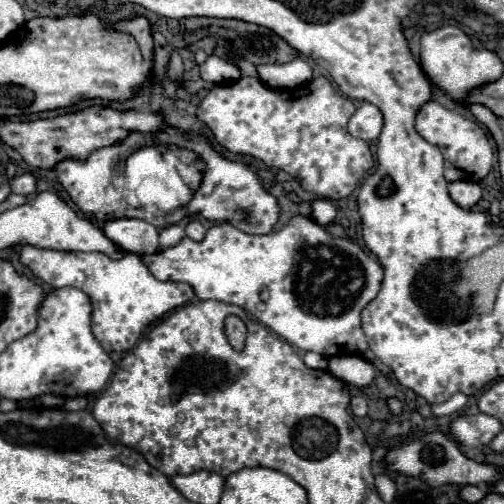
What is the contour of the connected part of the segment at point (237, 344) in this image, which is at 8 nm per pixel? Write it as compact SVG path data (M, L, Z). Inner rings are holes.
M229 316L227 322L225 322L225 334L227 334L227 338L229 338L229 342L231 342L233 348L237 348L237 350L243 348L245 334L247 334L243 320L239 320L237 316Z

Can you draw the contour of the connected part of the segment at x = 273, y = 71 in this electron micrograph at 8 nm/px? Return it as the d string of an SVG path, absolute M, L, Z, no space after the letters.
M295 58L287 64L261 64L261 66L257 66L257 74L259 74L261 82L267 84L269 88L287 90L287 88L297 88L297 86L303 86L305 82L309 82L311 66L305 60Z

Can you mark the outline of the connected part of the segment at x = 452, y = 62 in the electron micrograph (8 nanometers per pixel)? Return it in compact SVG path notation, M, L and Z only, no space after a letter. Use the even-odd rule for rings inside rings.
M446 25L425 32L420 44L419 60L423 72L455 102L461 102L473 86L493 82L503 74L503 62L497 58L497 54L489 50L473 50L470 38L459 26Z

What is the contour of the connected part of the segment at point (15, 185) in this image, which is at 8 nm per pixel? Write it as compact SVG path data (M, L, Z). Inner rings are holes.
M23 172L23 174L19 174L19 176L15 176L13 180L11 180L11 190L15 192L15 194L23 194L23 196L29 196L29 194L35 194L35 178L33 178L33 174L29 174L29 172Z

